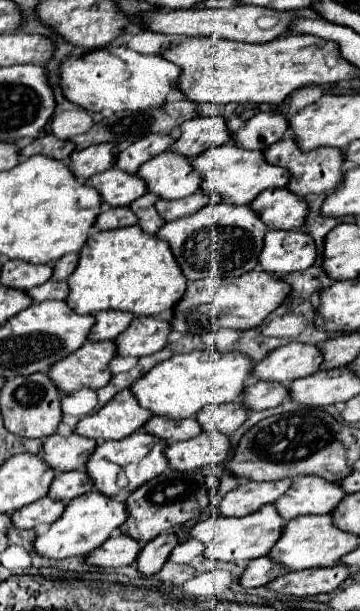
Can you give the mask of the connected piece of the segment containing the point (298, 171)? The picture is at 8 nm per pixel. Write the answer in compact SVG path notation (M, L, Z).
M286 135L284 139L280 139L278 143L274 143L272 147L268 147L264 151L266 159L272 165L286 167L292 173L292 179L288 183L290 191L294 191L300 197L308 197L308 195L320 195L320 193L336 191L344 183L344 169L342 169L342 165L344 165L344 151L342 149L318 147L318 149L312 149L312 151L302 151L296 145L298 145L296 139Z

